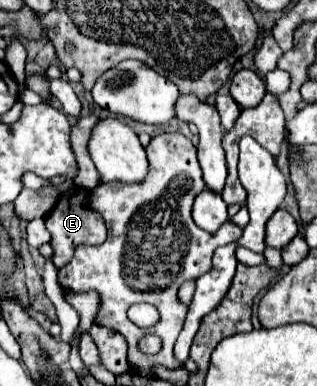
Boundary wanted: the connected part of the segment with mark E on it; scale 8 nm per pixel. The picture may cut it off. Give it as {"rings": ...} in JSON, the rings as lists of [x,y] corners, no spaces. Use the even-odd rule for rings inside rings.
{"rings":[[[70,187],[66,193],[62,193],[54,205],[54,209],[48,213],[46,217],[46,227],[52,235],[52,249],[54,255],[50,257],[54,267],[60,269],[64,265],[68,265],[68,261],[74,255],[74,249],[78,245],[100,245],[106,239],[106,225],[104,219],[100,217],[98,211],[90,209],[88,205],[88,191],[82,187]]]}

